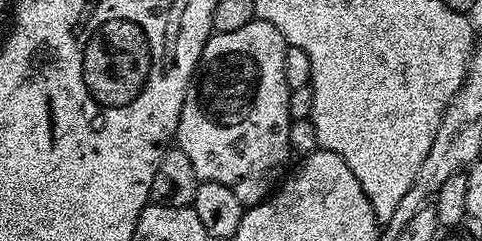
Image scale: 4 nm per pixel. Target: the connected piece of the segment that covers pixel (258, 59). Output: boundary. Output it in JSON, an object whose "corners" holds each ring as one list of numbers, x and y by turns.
{"corners":[[256,18,240,30,218,32,210,35,209,41,205,43,203,54,197,63,197,71,194,72,192,80,189,81,189,89,185,91,183,110,179,114,175,144,176,147,183,150,183,154,187,154,187,158,191,158,191,166,195,166,198,181,220,182,222,186,227,186,227,190,235,190,235,198,239,198,239,202,246,206,261,203,278,187,279,181,287,172,285,163,288,162,289,156,291,157,289,147,289,125,291,123,289,119,289,87,287,86,287,78,283,78,283,54,286,47,283,34,279,34,279,30,275,26,271,26,265,20]]}

